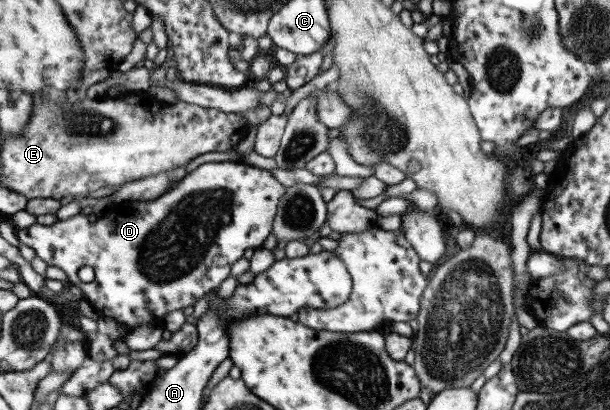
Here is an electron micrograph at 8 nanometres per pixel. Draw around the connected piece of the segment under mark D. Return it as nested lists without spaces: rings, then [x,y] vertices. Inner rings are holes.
[[[219,161],[206,162],[198,165],[182,179],[176,182],[176,186],[164,192],[160,197],[152,200],[142,201],[126,201],[120,204],[113,204],[105,214],[96,218],[94,223],[86,219],[86,215],[79,212],[74,216],[70,216],[65,220],[57,220],[49,226],[40,225],[38,223],[31,224],[23,229],[16,229],[16,238],[20,244],[32,248],[36,257],[43,260],[47,266],[57,266],[65,272],[67,280],[70,284],[77,286],[81,290],[82,298],[89,302],[93,309],[103,318],[111,318],[124,329],[124,335],[128,335],[130,331],[141,325],[154,325],[159,323],[168,312],[172,310],[181,310],[185,306],[190,306],[198,298],[202,298],[208,291],[216,290],[217,286],[229,276],[229,272],[233,262],[236,262],[246,248],[258,249],[261,244],[268,238],[271,233],[274,215],[276,214],[278,199],[286,193],[286,187],[281,186],[280,182],[274,180],[272,173],[266,169],[260,169],[252,165],[248,165],[242,161]],[[82,266],[90,266],[94,273],[91,282],[81,282],[76,275]]]

